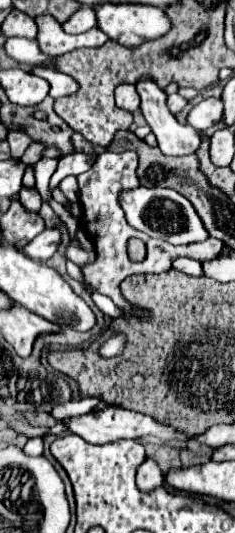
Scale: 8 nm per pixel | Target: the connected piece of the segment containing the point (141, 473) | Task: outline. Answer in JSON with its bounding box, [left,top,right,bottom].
[137,457,165,491]

